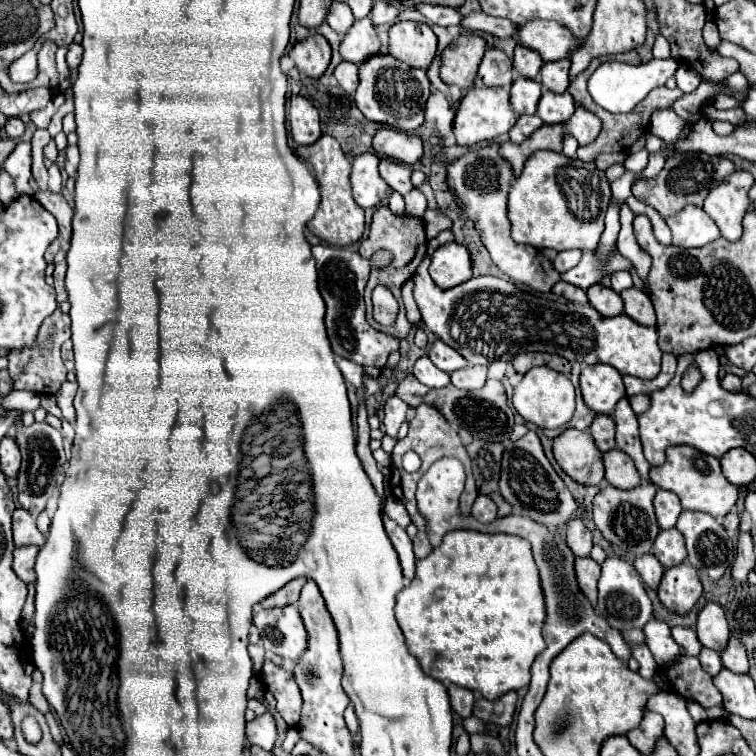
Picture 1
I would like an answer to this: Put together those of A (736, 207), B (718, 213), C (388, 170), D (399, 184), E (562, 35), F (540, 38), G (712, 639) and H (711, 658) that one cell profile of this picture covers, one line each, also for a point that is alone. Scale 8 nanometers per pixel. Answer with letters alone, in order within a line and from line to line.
A B
C D
E F
G
H

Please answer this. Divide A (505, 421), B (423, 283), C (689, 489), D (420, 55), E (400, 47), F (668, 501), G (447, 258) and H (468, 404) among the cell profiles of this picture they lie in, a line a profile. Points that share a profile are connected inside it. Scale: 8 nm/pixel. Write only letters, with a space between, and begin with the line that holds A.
A H
B
C
D E
F
G

